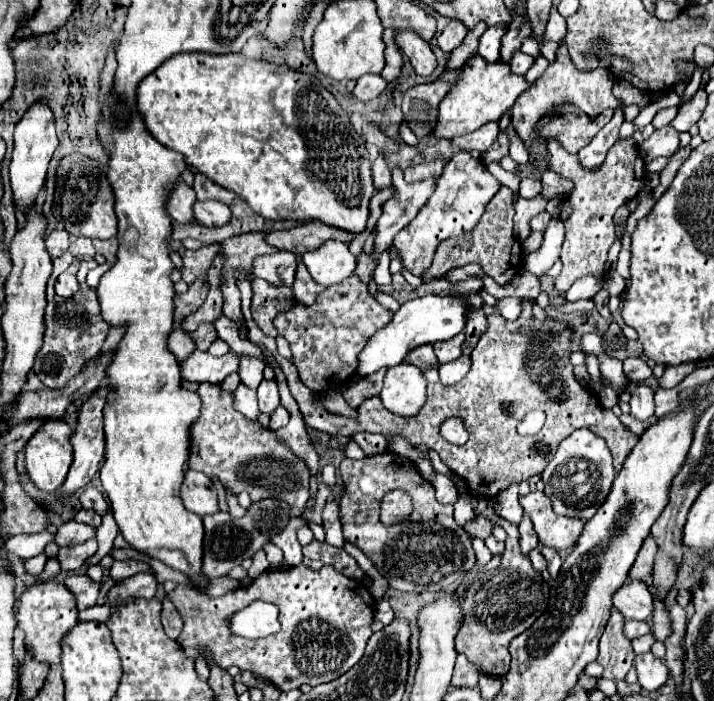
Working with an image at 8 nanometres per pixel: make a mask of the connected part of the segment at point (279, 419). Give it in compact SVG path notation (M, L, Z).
M279 406L279 408L271 414L269 428L271 428L271 430L279 430L279 428L283 428L287 422L289 422L289 412L287 412L283 406Z

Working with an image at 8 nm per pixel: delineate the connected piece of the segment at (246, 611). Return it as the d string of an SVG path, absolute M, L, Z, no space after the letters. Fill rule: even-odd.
M253 602L231 618L231 630L245 638L263 638L279 630L277 606L269 602Z

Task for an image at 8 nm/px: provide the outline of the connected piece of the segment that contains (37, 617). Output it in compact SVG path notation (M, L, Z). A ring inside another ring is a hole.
M45 580L27 588L19 598L17 622L25 630L25 648L33 652L35 660L47 664L61 664L61 640L77 624L77 604L73 592L59 580Z

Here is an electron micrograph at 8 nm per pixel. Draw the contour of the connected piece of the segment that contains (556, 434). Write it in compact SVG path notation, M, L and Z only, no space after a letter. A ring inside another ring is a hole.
M523 300L523 312L515 322L509 322L503 316L489 316L489 330L479 338L471 354L473 364L469 374L451 386L443 386L441 382L427 384L427 402L421 412L411 418L389 414L383 408L379 396L367 398L357 408L357 420L331 414L323 408L321 400L317 400L315 394L309 392L301 380L297 380L297 370L293 364L289 364L289 360L277 354L277 362L287 376L287 384L299 404L299 410L303 412L307 428L331 436L353 436L359 430L377 432L385 438L399 434L411 444L435 450L441 462L467 482L471 494L493 498L497 492L509 488L511 484L523 482L533 474L541 474L549 460L555 456L557 446L579 428L587 428L607 442L613 454L613 468L619 472L639 438L619 422L613 410L603 408L599 398L579 386L575 380L573 366L569 362L571 332L563 324L555 324L555 320L539 322L531 308L533 306ZM531 408L545 410L547 420L537 436L525 438L517 434L517 424ZM453 416L461 418L465 424L469 434L465 446L449 444L439 434L439 426Z

